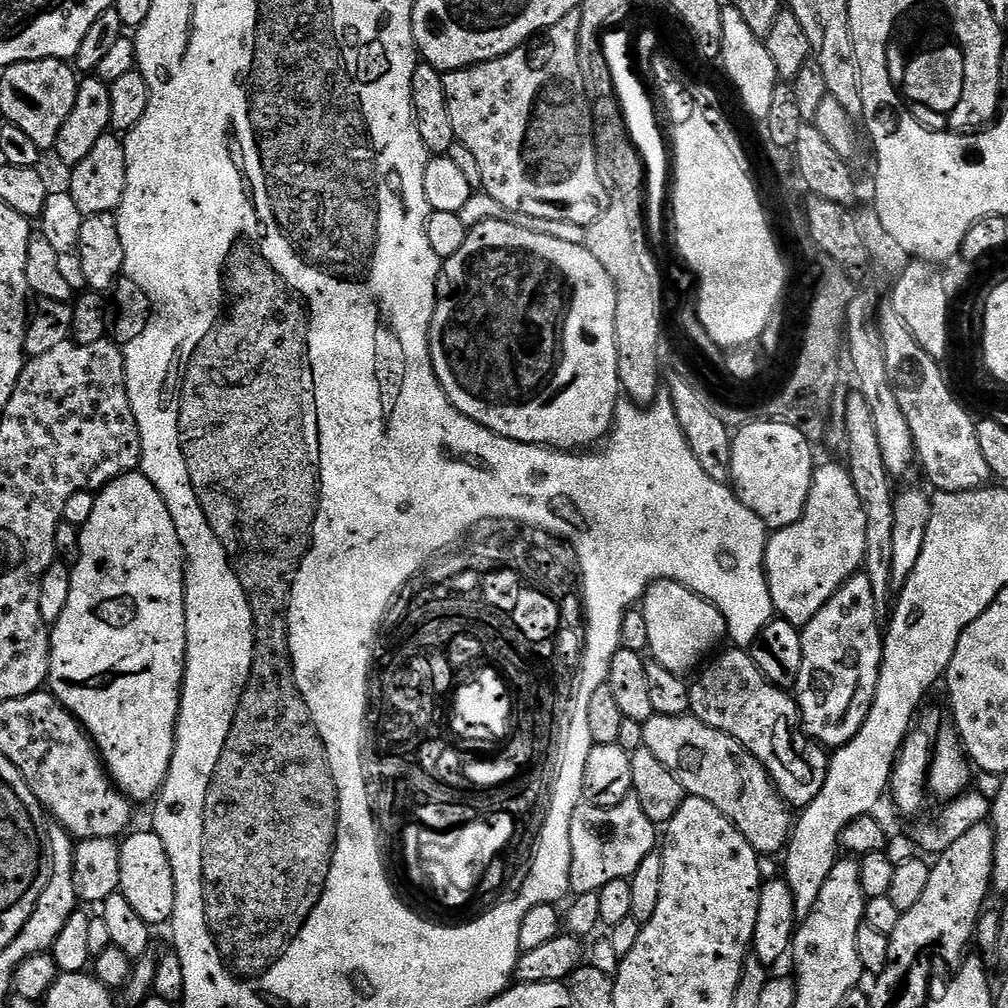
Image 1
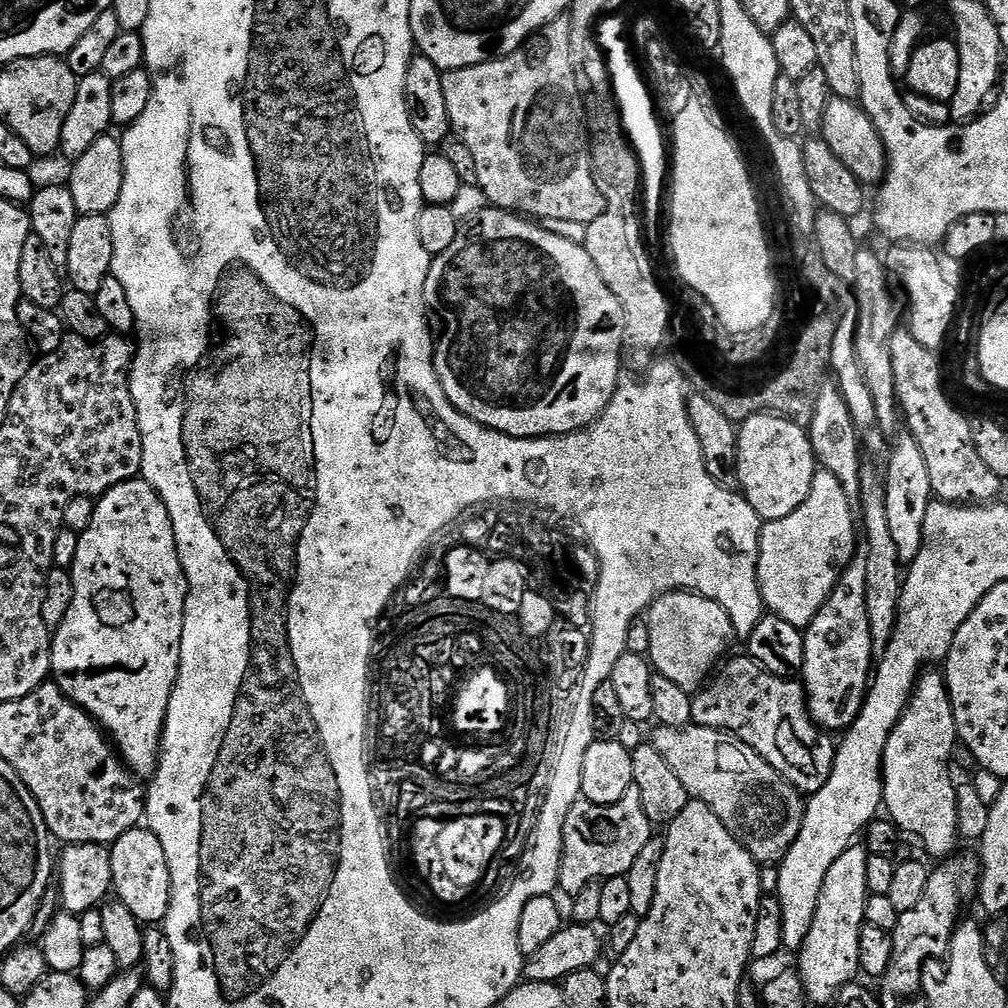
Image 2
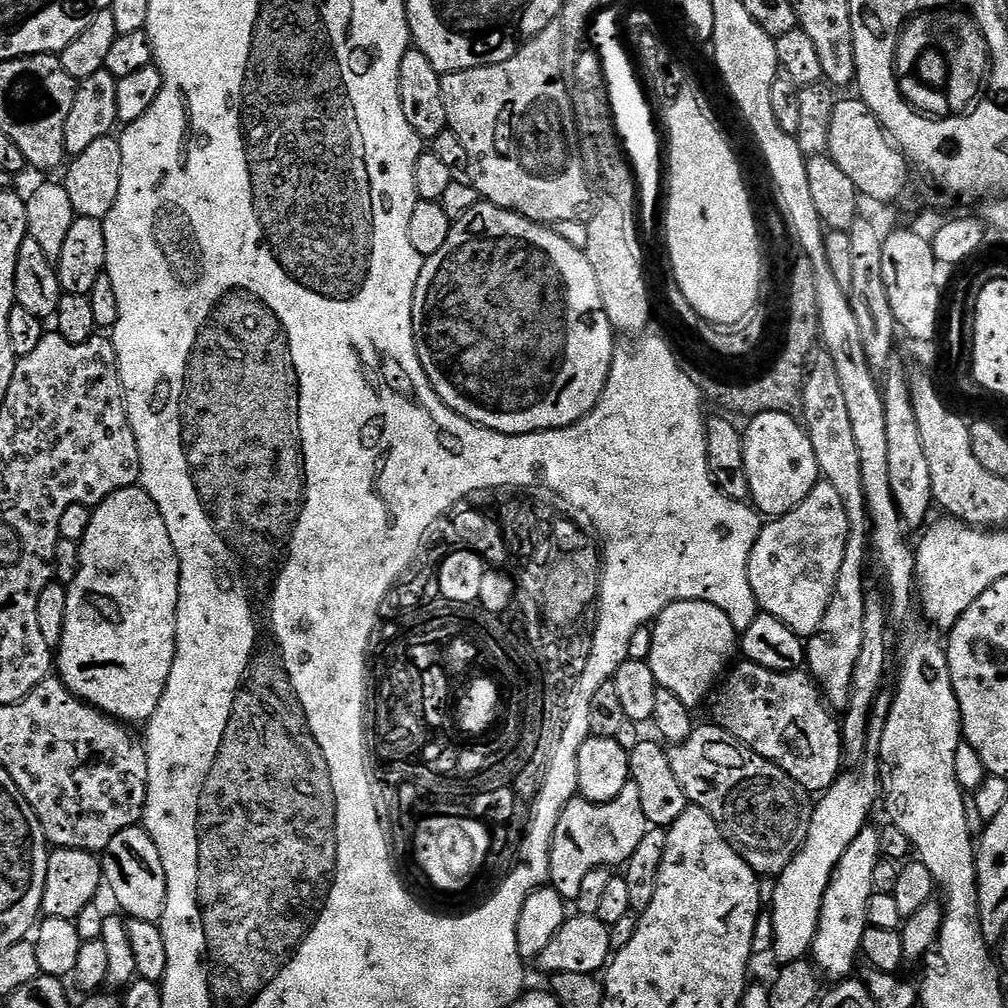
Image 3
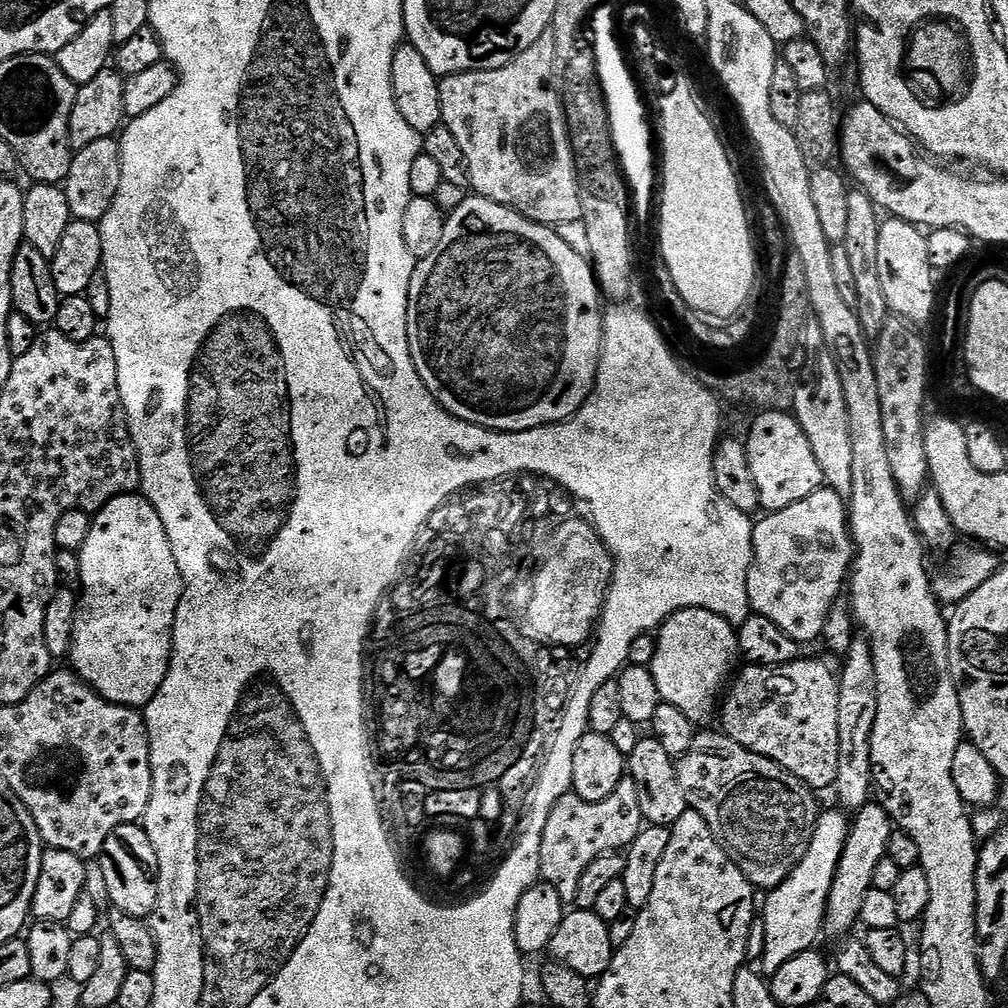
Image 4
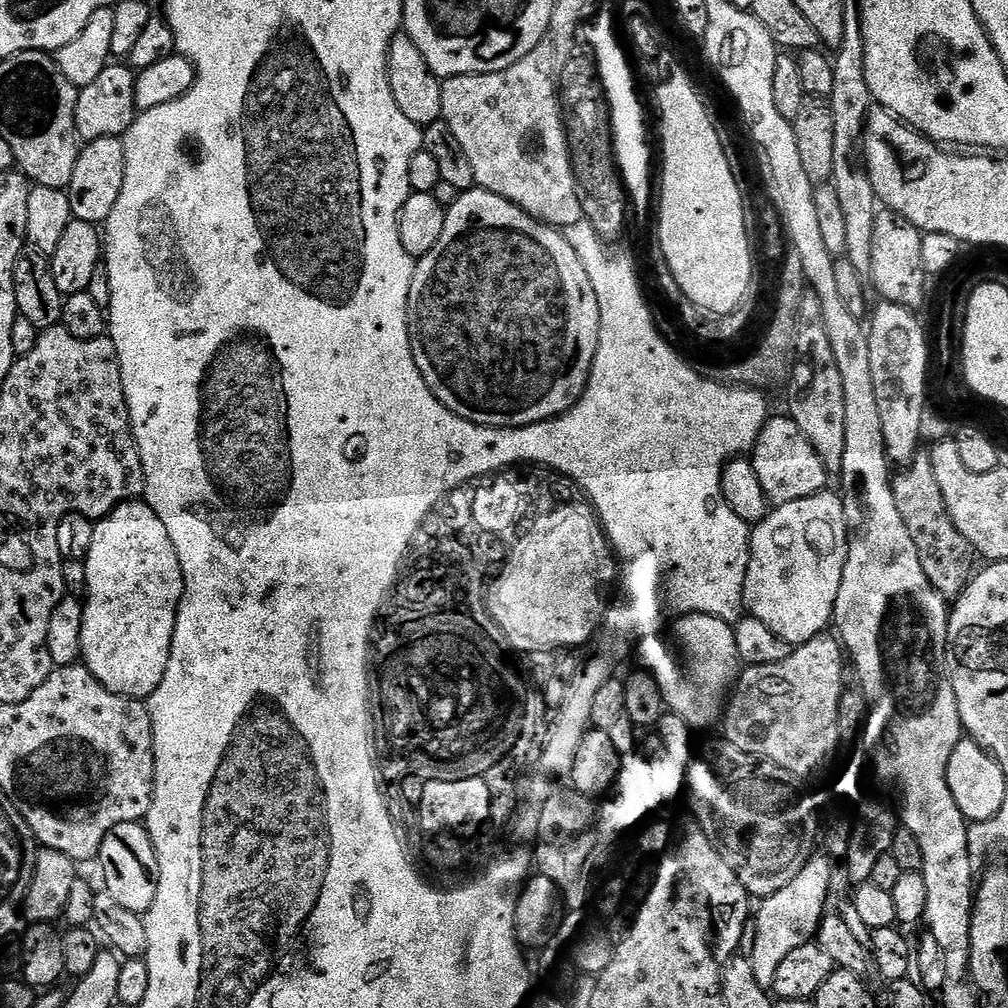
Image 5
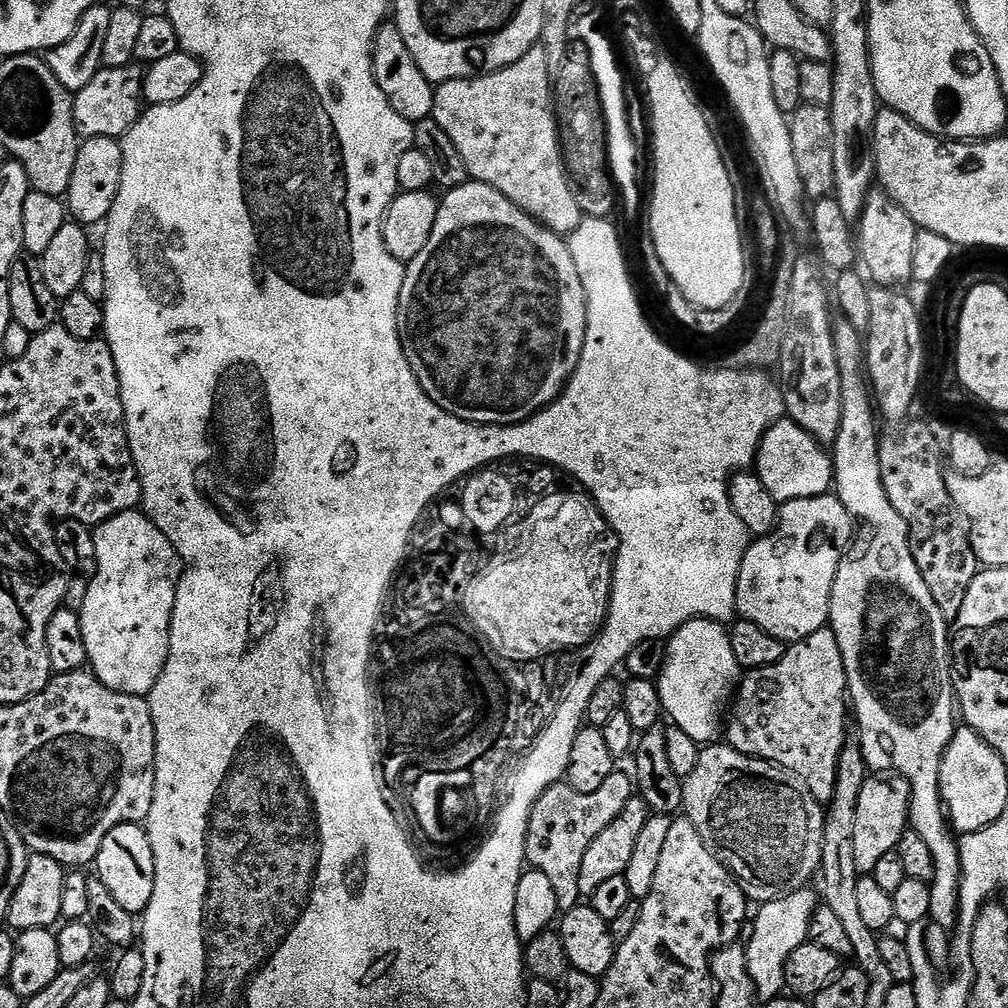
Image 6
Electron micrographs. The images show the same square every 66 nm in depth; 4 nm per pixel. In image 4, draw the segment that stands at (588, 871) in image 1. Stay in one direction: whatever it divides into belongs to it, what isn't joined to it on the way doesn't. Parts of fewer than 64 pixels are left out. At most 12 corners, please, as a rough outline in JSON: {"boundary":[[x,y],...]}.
{"boundary":[[638,786],[563,796],[542,826],[540,876],[575,905],[586,866],[644,823]]}

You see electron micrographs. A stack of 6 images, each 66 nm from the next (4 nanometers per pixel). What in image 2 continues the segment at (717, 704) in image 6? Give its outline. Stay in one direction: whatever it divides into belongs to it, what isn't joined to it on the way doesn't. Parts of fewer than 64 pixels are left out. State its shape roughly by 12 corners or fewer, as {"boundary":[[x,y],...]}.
{"boundary":[[695,592],[647,609],[647,659],[689,694],[738,640],[730,614]]}

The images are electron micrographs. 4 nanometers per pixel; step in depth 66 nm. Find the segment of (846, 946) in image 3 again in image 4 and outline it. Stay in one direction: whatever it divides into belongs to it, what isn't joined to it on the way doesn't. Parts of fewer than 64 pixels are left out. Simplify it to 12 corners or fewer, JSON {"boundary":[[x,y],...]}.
{"boundary":[[883,803],[855,813],[824,932],[857,927],[894,825]]}

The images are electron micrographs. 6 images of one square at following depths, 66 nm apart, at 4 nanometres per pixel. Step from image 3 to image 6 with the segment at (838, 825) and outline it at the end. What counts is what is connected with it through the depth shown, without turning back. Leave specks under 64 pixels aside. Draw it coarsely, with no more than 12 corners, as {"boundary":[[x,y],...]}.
{"boundary":[[805,886],[759,905],[744,948],[761,1001],[785,991],[786,958],[809,943]]}

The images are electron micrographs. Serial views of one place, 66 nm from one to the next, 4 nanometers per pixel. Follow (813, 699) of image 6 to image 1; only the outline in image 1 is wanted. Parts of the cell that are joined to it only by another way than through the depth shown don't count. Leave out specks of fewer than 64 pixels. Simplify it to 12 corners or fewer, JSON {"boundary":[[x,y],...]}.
{"boundary":[[751,651],[691,681],[691,715],[737,740],[793,809],[826,782],[795,695]]}

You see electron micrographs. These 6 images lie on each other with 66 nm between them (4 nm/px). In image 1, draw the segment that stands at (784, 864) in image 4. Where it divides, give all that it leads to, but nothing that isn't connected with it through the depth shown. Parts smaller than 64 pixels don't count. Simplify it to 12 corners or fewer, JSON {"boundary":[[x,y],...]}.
{"boundary":[[653,714],[642,744],[757,854],[793,809],[730,734]]}

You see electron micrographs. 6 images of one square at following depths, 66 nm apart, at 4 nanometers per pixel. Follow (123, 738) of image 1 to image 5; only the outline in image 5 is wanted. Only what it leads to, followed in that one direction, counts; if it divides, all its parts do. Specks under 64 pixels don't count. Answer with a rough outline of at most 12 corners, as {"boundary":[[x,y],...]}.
{"boundary":[[124,501],[83,560],[84,667],[147,701],[170,662],[182,566]]}

